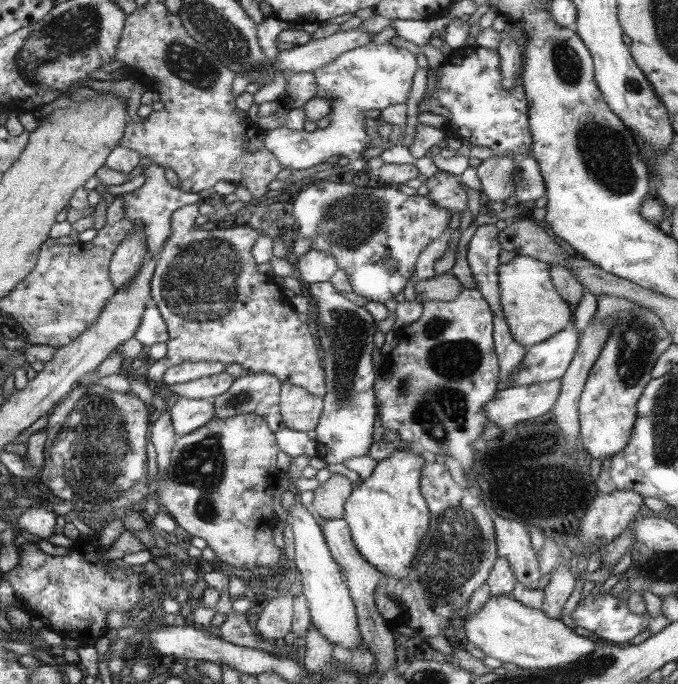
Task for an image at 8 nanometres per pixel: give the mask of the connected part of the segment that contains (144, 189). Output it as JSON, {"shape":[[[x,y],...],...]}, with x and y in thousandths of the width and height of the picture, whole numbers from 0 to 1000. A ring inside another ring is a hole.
{"shape":[[[218,228],[206,230],[209,230],[206,240],[211,241],[209,253],[214,254],[212,269],[208,273],[204,273],[199,279],[178,284],[181,310],[187,322],[195,325],[212,325],[214,342],[220,361],[218,376],[223,377],[223,374],[229,374],[230,377],[232,371],[237,368],[237,363],[240,363],[245,351],[251,346],[254,313],[257,313],[263,304],[292,297],[298,287],[295,287],[294,282],[268,279],[263,273],[254,272],[245,262],[242,243],[230,240],[230,237],[221,234]]]}

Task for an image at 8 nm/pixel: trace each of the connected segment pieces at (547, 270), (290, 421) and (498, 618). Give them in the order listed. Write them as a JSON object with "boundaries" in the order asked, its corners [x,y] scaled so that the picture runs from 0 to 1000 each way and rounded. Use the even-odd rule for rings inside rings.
{"boundaries":[[[[760,374],[733,393],[737,444],[754,491],[776,509],[808,499],[845,472],[847,447],[835,440],[813,405],[813,387],[782,374]]],[[[425,557],[416,560],[413,596],[422,624],[442,632],[465,629],[476,601],[468,580]]],[[[723,870],[706,895],[687,898],[683,905],[687,933],[698,946],[767,977],[829,977],[864,962],[881,947],[879,939],[845,923],[841,908],[817,905],[798,889],[782,889],[752,870]]]]}

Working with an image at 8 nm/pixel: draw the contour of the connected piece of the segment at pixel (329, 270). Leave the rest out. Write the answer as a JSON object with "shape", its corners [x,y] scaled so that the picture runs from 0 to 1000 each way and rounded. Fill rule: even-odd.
{"shape":[[[457,365],[434,383],[435,405],[451,418],[465,414],[485,412],[500,395],[497,382],[485,371]]]}

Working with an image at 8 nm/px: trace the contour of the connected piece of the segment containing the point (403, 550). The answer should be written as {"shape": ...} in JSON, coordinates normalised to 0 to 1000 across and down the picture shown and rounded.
{"shape":[[[609,654],[581,658],[571,670],[558,673],[552,690],[543,700],[524,708],[507,738],[506,759],[513,765],[522,797],[540,820],[563,835],[566,846],[580,851],[602,841],[605,823],[609,822],[611,811],[615,810],[617,800],[631,776],[631,757],[637,757],[637,751],[631,751],[628,743],[627,725],[621,721],[625,675],[625,668]]]}

